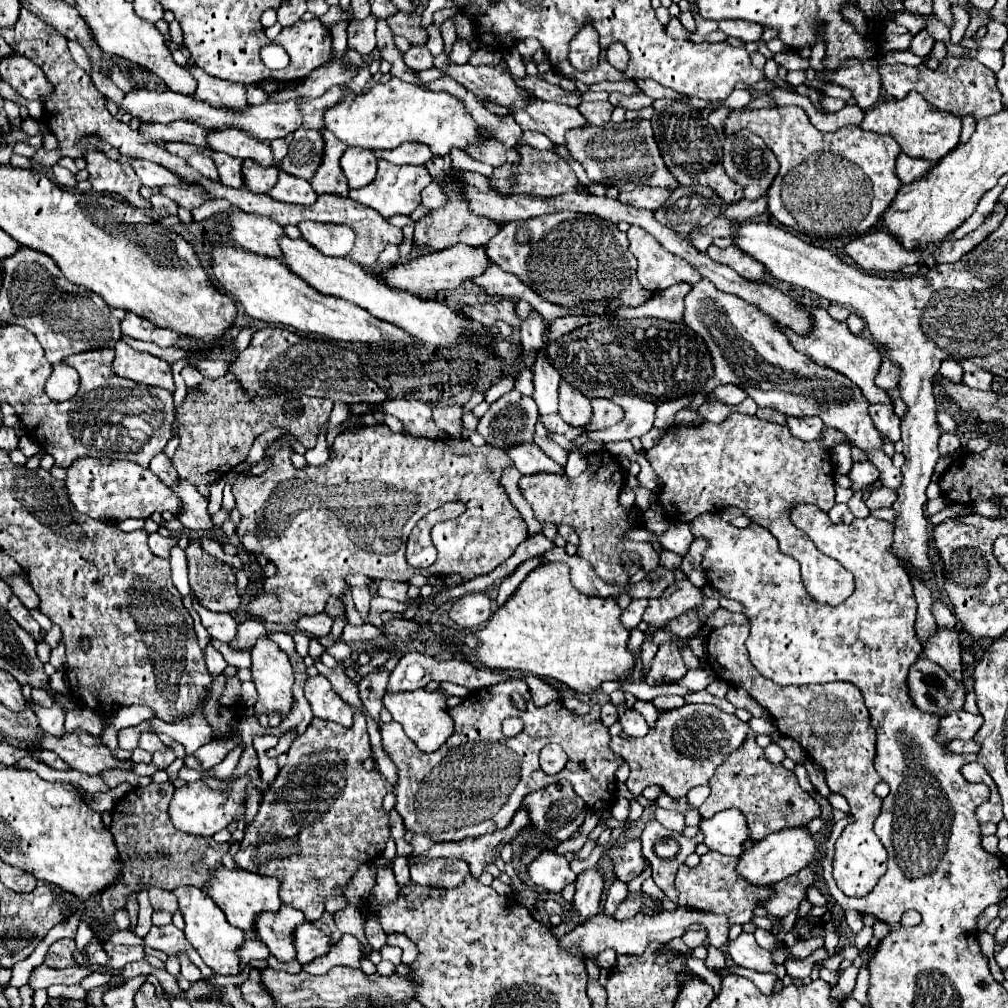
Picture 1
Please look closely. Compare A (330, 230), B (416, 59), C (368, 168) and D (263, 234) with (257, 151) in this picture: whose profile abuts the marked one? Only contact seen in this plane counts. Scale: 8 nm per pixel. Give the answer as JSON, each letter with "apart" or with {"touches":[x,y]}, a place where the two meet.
{"A":"apart","B":"apart","C":"apart","D":"apart"}

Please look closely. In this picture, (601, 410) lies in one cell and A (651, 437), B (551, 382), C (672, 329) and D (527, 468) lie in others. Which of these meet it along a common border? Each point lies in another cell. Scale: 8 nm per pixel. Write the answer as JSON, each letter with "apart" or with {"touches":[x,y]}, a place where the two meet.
{"A":"apart","B":"apart","C":{"touches":[602,398]},"D":"apart"}

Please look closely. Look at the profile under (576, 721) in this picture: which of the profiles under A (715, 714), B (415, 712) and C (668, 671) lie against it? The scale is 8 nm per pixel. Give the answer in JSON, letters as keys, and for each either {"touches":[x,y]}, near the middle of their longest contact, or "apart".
{"A":{"touches":[616,752]},"B":{"touches":[416,743]},"C":"apart"}

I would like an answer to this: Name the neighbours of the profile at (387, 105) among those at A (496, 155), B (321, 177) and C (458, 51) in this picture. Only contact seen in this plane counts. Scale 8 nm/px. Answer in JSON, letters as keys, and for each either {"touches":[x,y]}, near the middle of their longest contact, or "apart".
{"A":{"touches":[478,142]},"B":{"touches":[335,136]},"C":"apart"}

